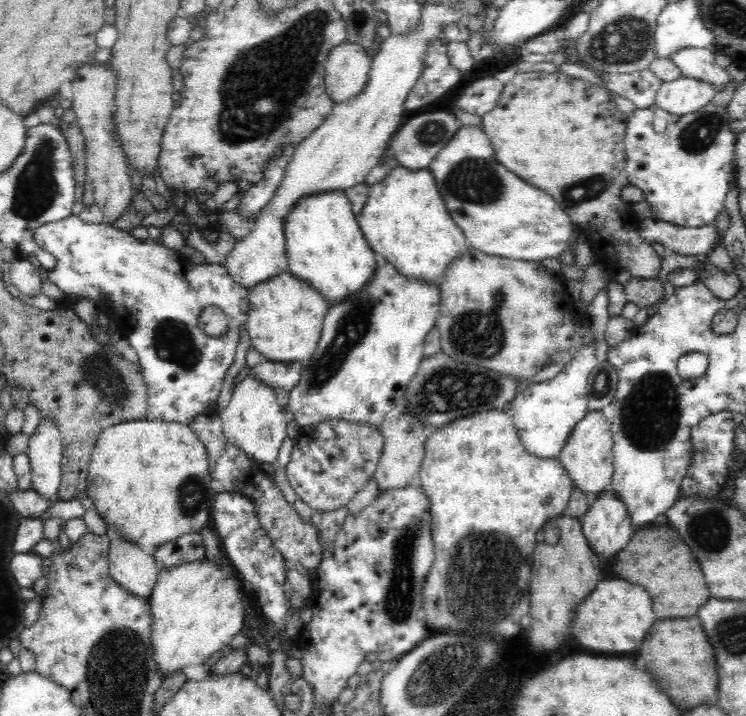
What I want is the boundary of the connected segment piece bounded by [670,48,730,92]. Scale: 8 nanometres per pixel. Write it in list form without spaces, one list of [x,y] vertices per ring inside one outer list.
[[[686,48],[670,56],[672,62],[682,71],[682,76],[711,84],[716,92],[722,92],[723,85],[730,79],[729,70],[714,62],[714,51],[707,48]]]

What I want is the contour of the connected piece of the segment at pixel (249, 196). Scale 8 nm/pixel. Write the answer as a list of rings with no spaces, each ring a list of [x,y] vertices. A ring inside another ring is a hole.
[[[298,144],[286,146],[284,154],[280,158],[274,158],[273,163],[269,164],[269,171],[265,173],[265,178],[258,184],[252,184],[249,190],[243,193],[240,204],[235,210],[244,220],[256,216],[270,202],[275,188],[278,188],[279,181],[282,180],[283,169],[286,168],[297,146]]]

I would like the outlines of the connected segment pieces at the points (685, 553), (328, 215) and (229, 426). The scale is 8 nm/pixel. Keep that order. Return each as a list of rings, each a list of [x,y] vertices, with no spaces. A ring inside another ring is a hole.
[[[668,524],[662,528],[642,527],[633,531],[630,544],[625,548],[618,554],[618,558],[614,557],[612,570],[632,584],[642,584],[650,592],[658,620],[694,616],[698,608],[710,598],[700,564],[696,562],[692,550],[682,542],[678,532]]]
[[[345,191],[322,192],[296,204],[285,218],[289,271],[318,291],[329,307],[349,299],[373,279],[378,264],[360,230]]]
[[[252,374],[234,389],[234,395],[228,405],[217,411],[223,423],[223,434],[230,444],[246,452],[258,463],[277,464],[278,449],[287,436],[287,422],[283,409],[278,405],[274,390],[258,383]]]

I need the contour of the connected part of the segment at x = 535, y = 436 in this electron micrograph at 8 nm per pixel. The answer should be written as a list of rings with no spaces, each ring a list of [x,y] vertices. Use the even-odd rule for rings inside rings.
[[[596,344],[582,345],[565,368],[552,380],[531,383],[510,403],[511,415],[518,436],[524,448],[538,458],[554,458],[559,456],[566,440],[570,438],[574,426],[588,412],[587,386],[592,370],[598,365]]]

